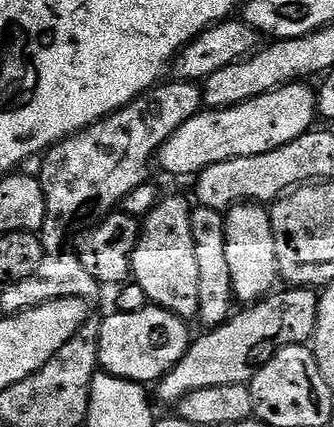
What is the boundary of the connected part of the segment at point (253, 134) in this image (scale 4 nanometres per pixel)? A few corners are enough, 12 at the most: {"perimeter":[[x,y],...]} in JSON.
{"perimeter":[[291,83],[201,109],[162,145],[168,175],[270,153],[313,130],[316,93]]}

